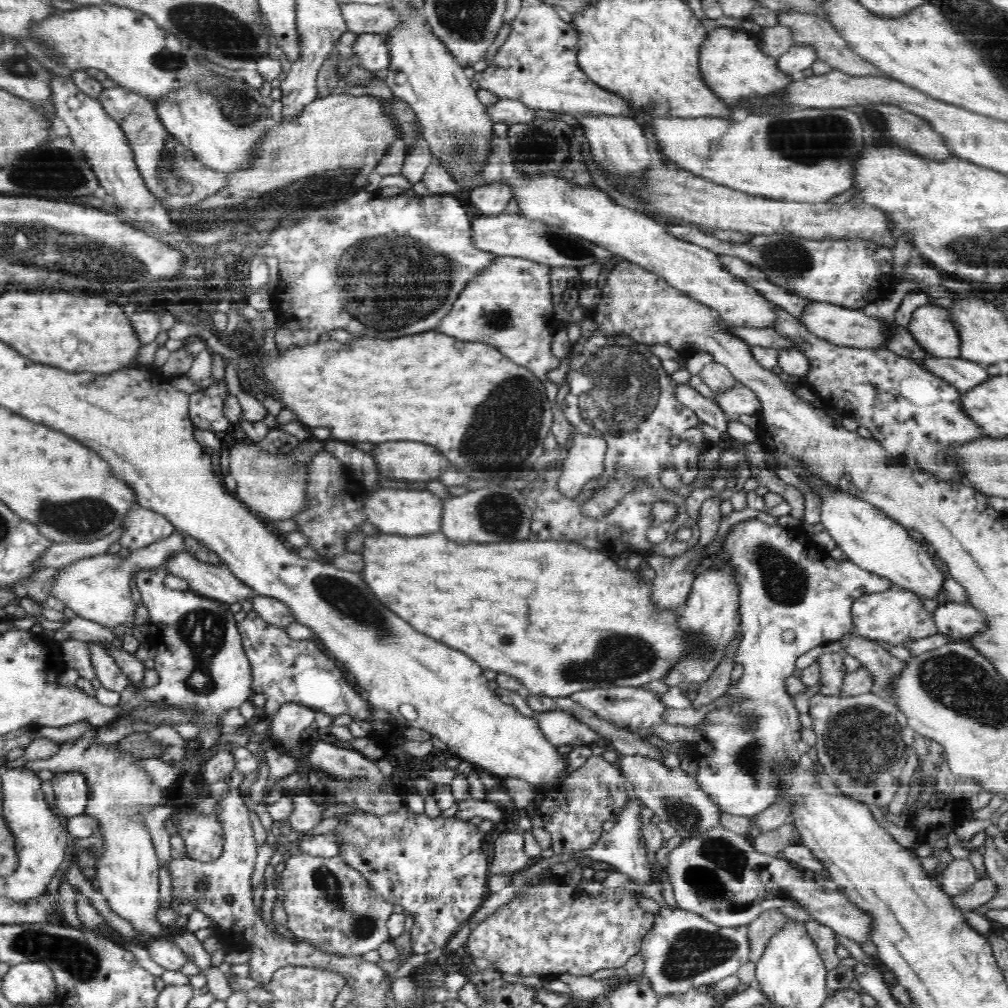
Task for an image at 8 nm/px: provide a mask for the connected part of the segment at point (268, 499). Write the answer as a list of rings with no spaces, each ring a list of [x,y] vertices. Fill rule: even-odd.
[[[250,441],[231,443],[229,449],[230,474],[238,485],[235,494],[253,512],[266,520],[283,521],[304,508],[305,464],[292,463],[286,455],[264,453]]]

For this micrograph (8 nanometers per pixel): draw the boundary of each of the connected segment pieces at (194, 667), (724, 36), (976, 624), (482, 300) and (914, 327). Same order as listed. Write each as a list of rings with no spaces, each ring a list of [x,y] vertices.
[[[162,567],[143,570],[137,572],[135,574],[136,586],[138,588],[138,592],[141,594],[141,602],[144,604],[144,608],[148,610],[149,616],[146,621],[146,636],[144,636],[145,643],[151,647],[151,652],[154,654],[153,659],[155,660],[155,669],[158,675],[160,676],[160,682],[154,686],[153,688],[146,688],[144,692],[140,692],[140,696],[132,696],[132,694],[124,694],[122,696],[122,700],[120,700],[120,706],[117,706],[114,711],[115,716],[119,716],[119,714],[126,714],[126,712],[131,712],[131,714],[138,715],[144,704],[146,702],[150,707],[155,708],[156,714],[179,714],[179,717],[187,718],[187,722],[197,726],[202,730],[200,735],[198,735],[198,739],[202,742],[203,748],[210,748],[214,744],[220,742],[220,736],[222,736],[222,726],[226,726],[225,715],[234,709],[239,709],[239,707],[251,700],[254,695],[251,690],[251,662],[248,658],[248,655],[245,651],[245,646],[243,645],[242,635],[238,632],[237,622],[234,619],[234,613],[230,611],[227,605],[222,602],[215,601],[214,599],[209,599],[208,597],[204,597],[199,593],[194,593],[193,591],[181,591],[181,590],[172,590],[165,585],[165,576],[168,574],[166,569]]]
[[[718,27],[706,33],[698,44],[698,72],[706,88],[723,102],[734,98],[750,98],[758,94],[770,94],[780,90],[793,78],[776,66],[777,59],[766,56],[756,47],[752,34],[732,27]]]
[[[938,602],[933,613],[934,625],[951,642],[960,642],[982,628],[982,613],[968,602]]]
[[[502,257],[463,290],[438,330],[466,341],[484,342],[508,360],[527,366],[544,381],[545,373],[559,366],[559,359],[551,353],[557,308],[550,294],[550,270],[535,261]]]
[[[922,304],[912,312],[906,328],[924,354],[942,358],[961,356],[959,337],[954,325],[950,324],[946,309]]]

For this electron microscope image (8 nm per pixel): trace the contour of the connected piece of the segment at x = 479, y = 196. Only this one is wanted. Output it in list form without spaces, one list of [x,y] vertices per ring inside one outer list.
[[[484,185],[470,192],[470,202],[477,212],[484,216],[497,216],[505,213],[511,199],[510,189],[506,185]]]

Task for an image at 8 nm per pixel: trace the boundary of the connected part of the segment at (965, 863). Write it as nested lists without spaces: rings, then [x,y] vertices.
[[[952,858],[940,868],[935,878],[946,894],[956,896],[966,892],[976,882],[977,874],[969,859]]]

